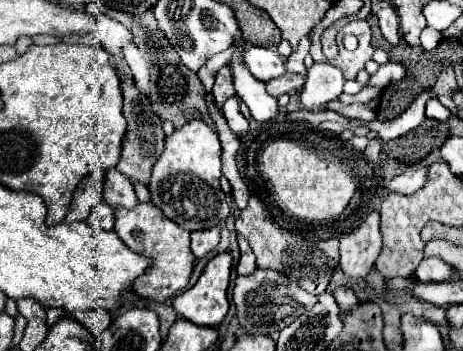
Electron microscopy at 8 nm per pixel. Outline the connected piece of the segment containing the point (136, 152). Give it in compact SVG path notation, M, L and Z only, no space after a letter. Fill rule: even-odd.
M121 85L121 89L123 89L123 115L129 125L127 125L127 135L123 139L123 153L117 163L117 169L129 179L137 179L141 185L147 187L151 179L151 167L155 165L165 147L161 119L153 113L149 99L143 97L135 85Z

